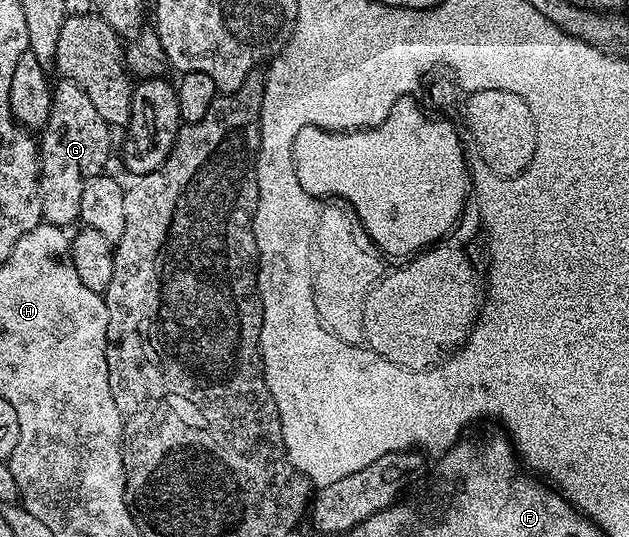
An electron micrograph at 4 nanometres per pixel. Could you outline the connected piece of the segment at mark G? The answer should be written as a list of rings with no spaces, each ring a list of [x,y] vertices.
[[[59,80],[54,83],[51,92],[51,111],[46,129],[42,131],[38,139],[39,147],[39,195],[41,196],[41,208],[43,209],[44,219],[50,225],[70,227],[71,221],[76,221],[81,212],[81,192],[85,192],[85,184],[88,178],[95,178],[104,173],[107,157],[111,154],[111,134],[112,127],[93,108],[93,100],[75,82]]]

